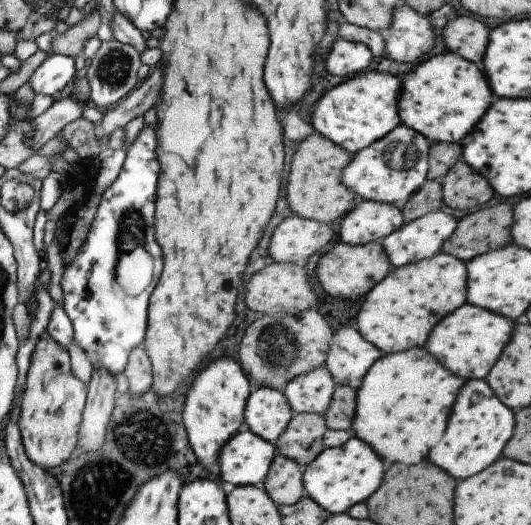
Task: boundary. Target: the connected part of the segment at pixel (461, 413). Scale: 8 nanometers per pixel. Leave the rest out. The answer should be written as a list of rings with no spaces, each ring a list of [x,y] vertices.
[[[470,379],[458,389],[456,400],[452,404],[452,418],[448,418],[448,434],[444,438],[440,437],[440,442],[436,448],[432,448],[430,462],[436,462],[436,466],[447,471],[455,481],[461,481],[492,464],[498,457],[502,456],[501,450],[504,448],[508,438],[512,436],[514,417],[509,408],[494,396],[490,387],[484,379]]]

